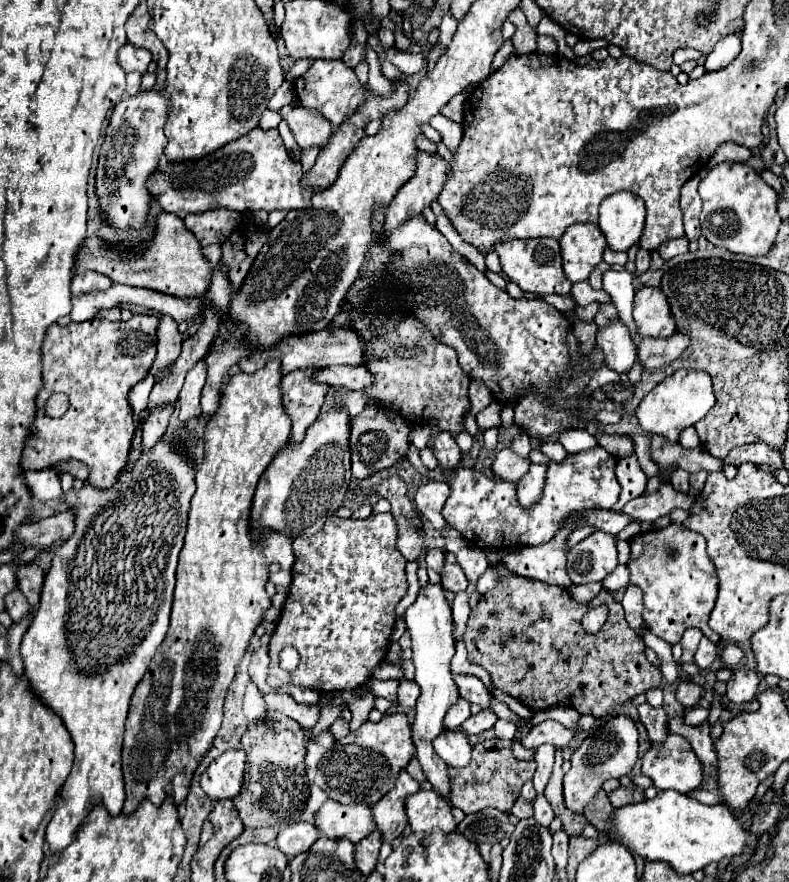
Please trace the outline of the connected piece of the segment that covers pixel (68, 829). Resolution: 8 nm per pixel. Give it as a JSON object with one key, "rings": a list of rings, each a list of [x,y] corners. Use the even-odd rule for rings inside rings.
{"rings":[[[161,440],[107,490],[87,486],[63,494],[59,474],[51,468],[43,472],[27,472],[27,486],[37,500],[63,496],[75,510],[77,518],[75,534],[53,556],[39,608],[21,642],[21,658],[29,690],[63,720],[75,744],[75,770],[59,794],[53,824],[47,826],[49,850],[57,854],[71,844],[73,834],[95,806],[105,806],[113,818],[121,814],[125,802],[125,782],[121,772],[125,720],[131,696],[169,628],[177,556],[183,546],[195,480],[189,460],[169,442]]]}

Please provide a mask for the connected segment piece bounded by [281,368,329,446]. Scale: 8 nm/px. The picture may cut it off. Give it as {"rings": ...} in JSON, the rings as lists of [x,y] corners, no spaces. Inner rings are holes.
{"rings":[[[315,368],[307,370],[295,370],[281,380],[281,396],[283,406],[293,420],[293,430],[289,444],[301,444],[305,438],[307,428],[317,420],[319,408],[323,406],[323,400],[329,392],[329,386],[315,384],[313,380],[307,380],[307,372],[315,372]]]}

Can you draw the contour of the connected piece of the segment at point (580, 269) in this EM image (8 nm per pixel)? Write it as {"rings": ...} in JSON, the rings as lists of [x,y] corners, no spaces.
{"rings":[[[573,224],[561,236],[563,270],[571,282],[583,282],[603,260],[607,248],[603,232],[595,224]]]}

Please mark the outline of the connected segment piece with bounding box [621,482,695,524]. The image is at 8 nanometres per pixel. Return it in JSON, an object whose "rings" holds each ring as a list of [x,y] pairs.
{"rings":[[[661,482],[657,492],[643,494],[643,496],[627,502],[621,512],[631,516],[635,522],[651,522],[653,524],[661,516],[669,516],[675,508],[689,512],[693,508],[693,504],[695,504],[695,498],[691,498],[689,494],[675,492],[671,488],[671,484]]]}

